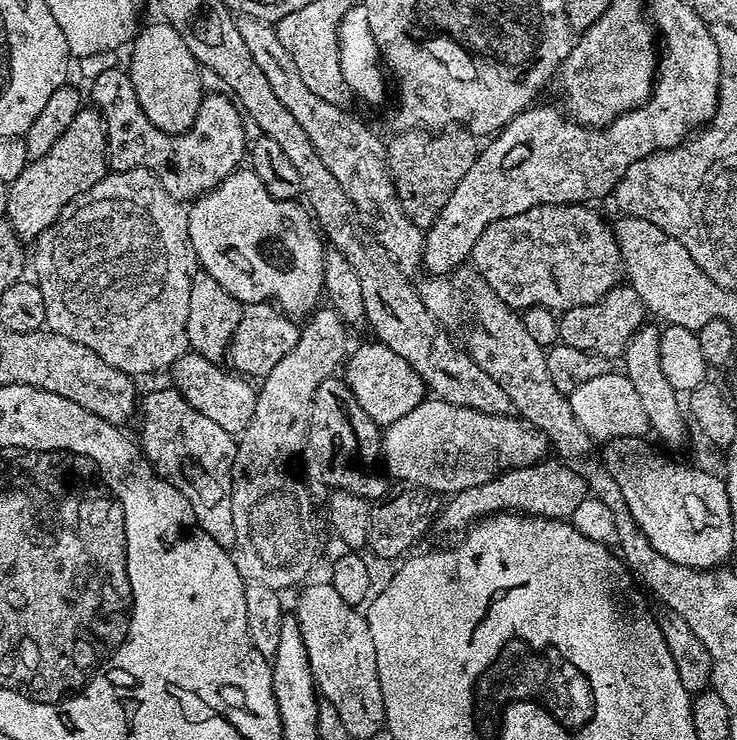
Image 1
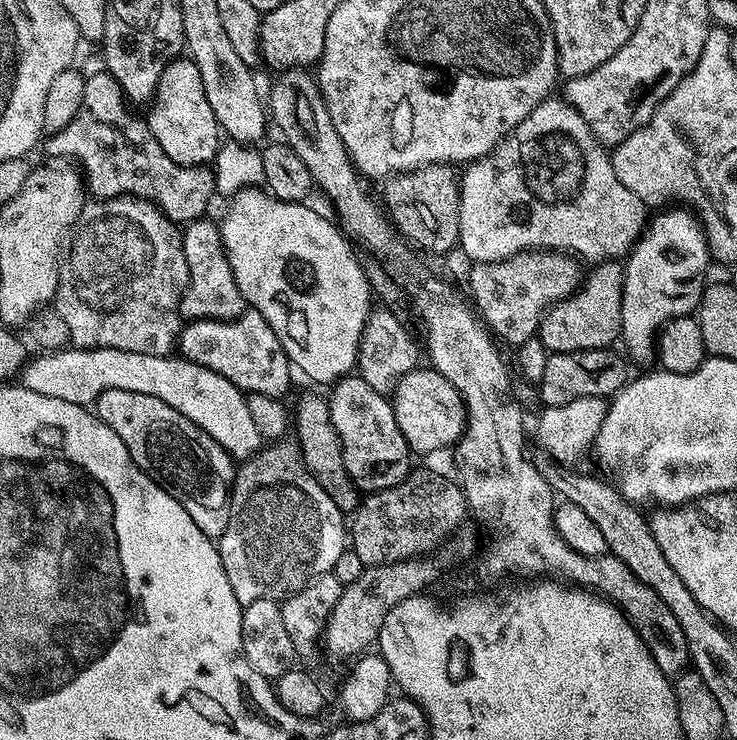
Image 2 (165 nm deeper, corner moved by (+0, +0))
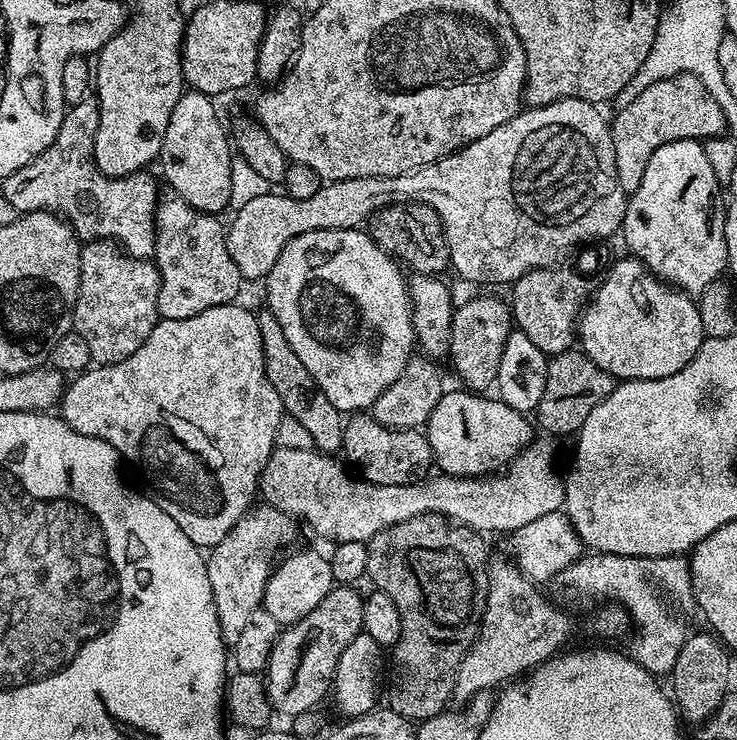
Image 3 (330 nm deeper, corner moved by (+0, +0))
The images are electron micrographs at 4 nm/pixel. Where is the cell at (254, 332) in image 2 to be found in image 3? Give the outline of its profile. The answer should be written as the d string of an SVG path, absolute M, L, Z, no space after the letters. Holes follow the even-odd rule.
M233 302L214 306L210 310L202 310L202 314L194 314L194 318L160 320L154 326L154 330L150 330L150 338L146 338L146 342L142 342L142 346L138 346L138 350L134 350L130 358L122 358L122 362L113 364L92 366L79 373L73 379L76 381L73 384L71 381L65 387L58 405L60 419L74 430L78 430L78 434L86 434L90 438L102 438L114 451L120 453L127 463L129 460L140 471L148 497L162 510L166 510L166 514L170 514L170 518L178 522L182 534L186 534L186 538L190 538L190 542L194 542L201 550L210 550L218 542L222 542L222 538L230 534L230 530L240 521L245 512L253 507L252 499L257 499L260 475L273 448L276 447L278 422L286 414L278 398L278 390L274 390L274 386L270 386L270 378L266 378L262 334L258 334L256 318L255 311L251 312L250 309L243 308L240 302Z

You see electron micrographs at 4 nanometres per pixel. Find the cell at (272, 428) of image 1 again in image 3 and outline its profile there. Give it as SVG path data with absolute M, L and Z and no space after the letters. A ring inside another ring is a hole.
M261 503L245 512L230 530L230 534L226 534L226 538L222 538L222 542L218 542L207 553L210 590L214 594L218 626L225 645L235 644L250 614L254 614L254 610L263 605L264 587L281 555L280 548L292 546L287 544L295 542L296 527L298 521L295 516Z

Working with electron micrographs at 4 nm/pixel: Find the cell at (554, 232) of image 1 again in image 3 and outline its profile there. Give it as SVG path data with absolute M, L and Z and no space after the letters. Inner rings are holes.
M477 294L470 302L459 305L453 311L446 356L452 359L452 368L465 389L480 394L495 385L504 343L513 330L512 309L496 296Z

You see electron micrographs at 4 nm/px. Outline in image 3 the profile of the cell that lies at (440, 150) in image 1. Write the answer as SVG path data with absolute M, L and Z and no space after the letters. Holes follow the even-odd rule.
M395 204L378 210L368 219L366 231L383 252L401 265L409 264L413 273L434 276L443 273L443 268L449 267L444 227L429 204Z

